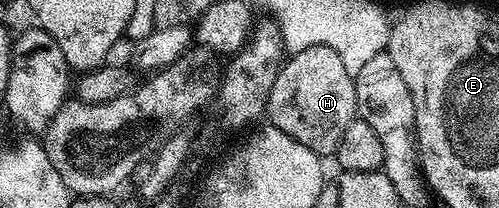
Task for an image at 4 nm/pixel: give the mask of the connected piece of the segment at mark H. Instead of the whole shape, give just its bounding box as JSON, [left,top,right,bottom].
[267,46,357,156]

